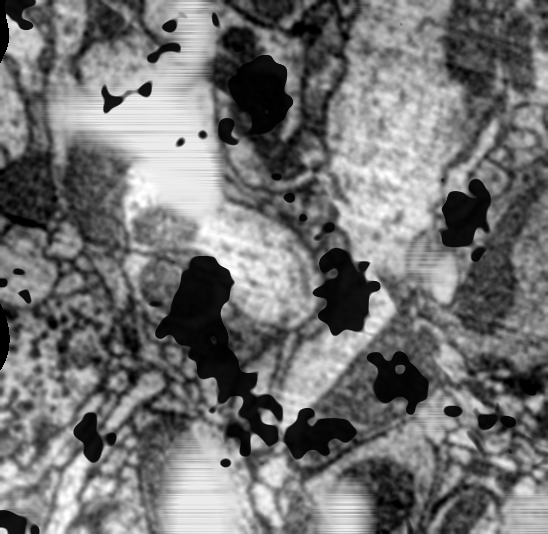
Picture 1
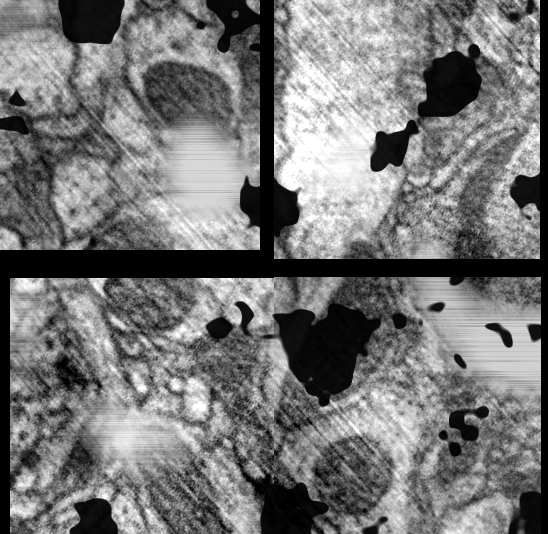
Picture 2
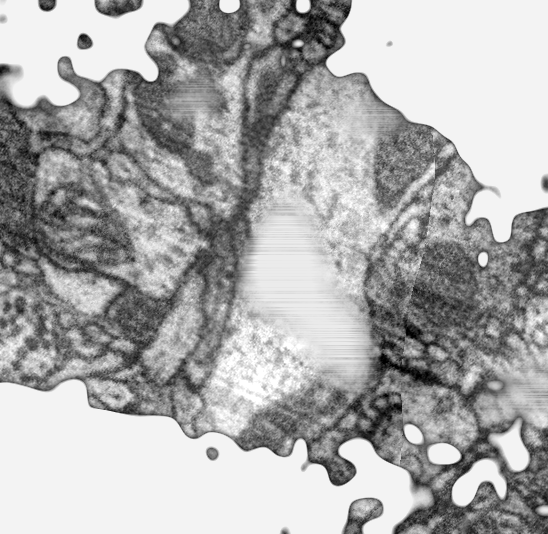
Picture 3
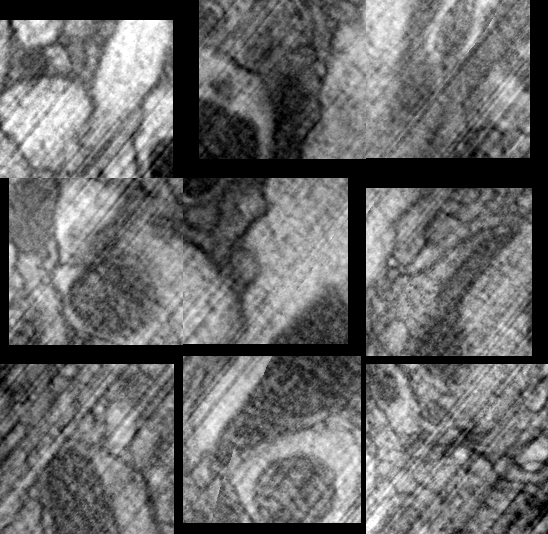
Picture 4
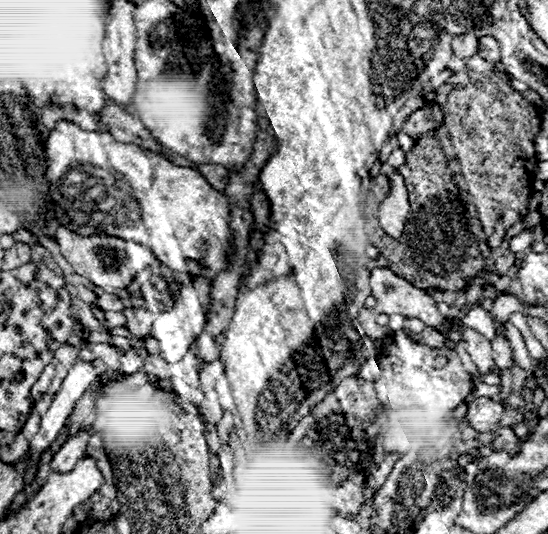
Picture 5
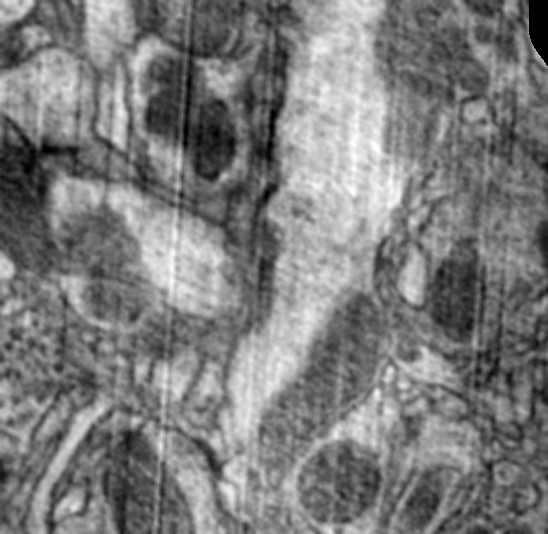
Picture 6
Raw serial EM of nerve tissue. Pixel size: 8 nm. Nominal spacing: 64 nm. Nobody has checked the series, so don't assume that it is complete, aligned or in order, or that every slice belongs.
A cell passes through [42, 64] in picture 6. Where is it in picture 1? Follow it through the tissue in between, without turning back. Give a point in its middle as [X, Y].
[134, 76]

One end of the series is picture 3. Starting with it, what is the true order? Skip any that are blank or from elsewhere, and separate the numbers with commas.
3, 5, 6, 1, 4, 2

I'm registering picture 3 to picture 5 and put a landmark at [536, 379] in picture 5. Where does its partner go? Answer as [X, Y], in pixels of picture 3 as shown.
[538, 429]

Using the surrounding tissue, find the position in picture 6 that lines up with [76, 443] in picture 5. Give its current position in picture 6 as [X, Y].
[81, 485]

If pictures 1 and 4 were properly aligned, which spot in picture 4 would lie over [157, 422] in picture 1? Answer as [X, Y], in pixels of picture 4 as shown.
[62, 455]

